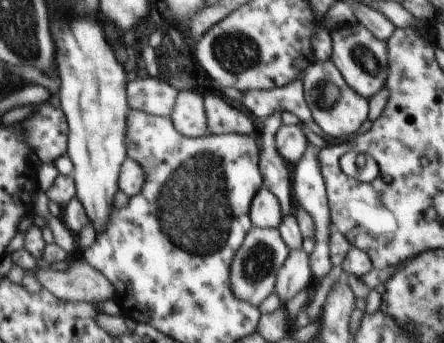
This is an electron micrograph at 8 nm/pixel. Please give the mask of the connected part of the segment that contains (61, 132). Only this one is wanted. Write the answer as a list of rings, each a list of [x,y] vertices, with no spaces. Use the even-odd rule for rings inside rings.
[[[42,102],[39,112],[26,118],[20,125],[27,135],[33,153],[41,161],[37,169],[39,189],[46,192],[59,174],[54,161],[67,153],[68,122],[61,108]]]

